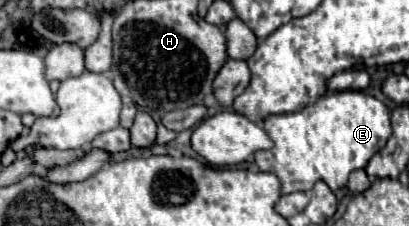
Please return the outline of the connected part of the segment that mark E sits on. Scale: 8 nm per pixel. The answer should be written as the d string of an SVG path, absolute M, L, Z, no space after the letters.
M355 90L325 94L315 104L311 104L295 114L269 116L263 124L263 128L267 130L267 134L275 142L275 146L265 152L255 152L255 164L259 166L261 172L271 172L279 178L283 194L291 194L291 192L299 192L299 190L307 192L313 188L313 184L317 180L323 180L333 192L347 186L349 174L353 170L365 168L367 162L371 160L371 156L375 152L379 152L391 136L391 120L389 120L387 106L381 100L373 98L371 94L355 92Z

